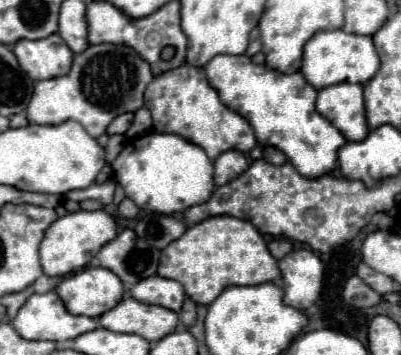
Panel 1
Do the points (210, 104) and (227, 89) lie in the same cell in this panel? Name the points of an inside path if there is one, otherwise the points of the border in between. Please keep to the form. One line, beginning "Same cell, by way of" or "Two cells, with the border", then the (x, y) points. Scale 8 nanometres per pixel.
Two cells, with the border (204, 67), (209, 84), (215, 88), (223, 104), (226, 104), (227, 108), (230, 108), (233, 112), (238, 112), (251, 125), (258, 145)

